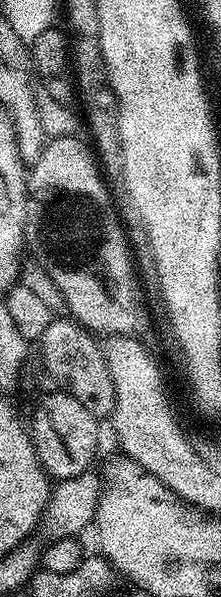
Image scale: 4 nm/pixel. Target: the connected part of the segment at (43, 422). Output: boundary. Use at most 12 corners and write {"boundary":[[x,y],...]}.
{"boundary":[[52,390],[33,412],[37,457],[54,481],[97,456],[98,417]]}

